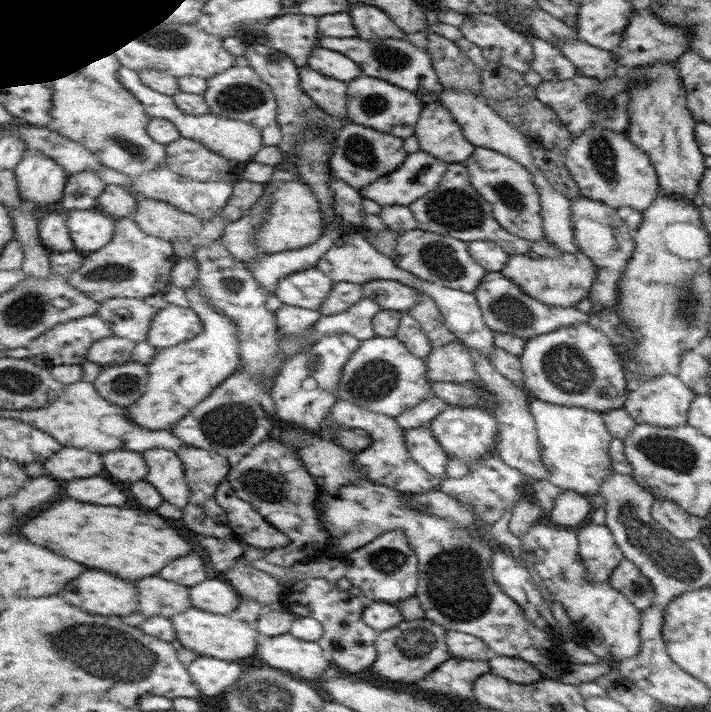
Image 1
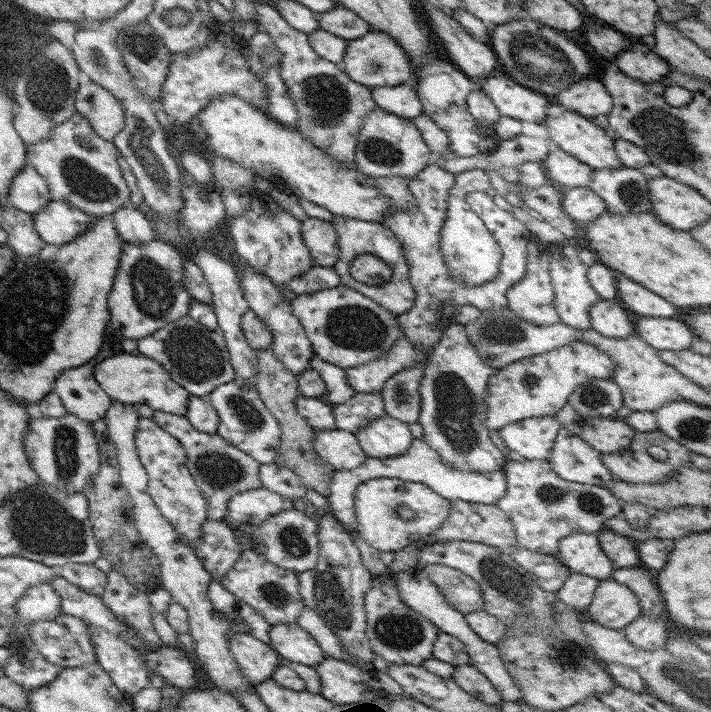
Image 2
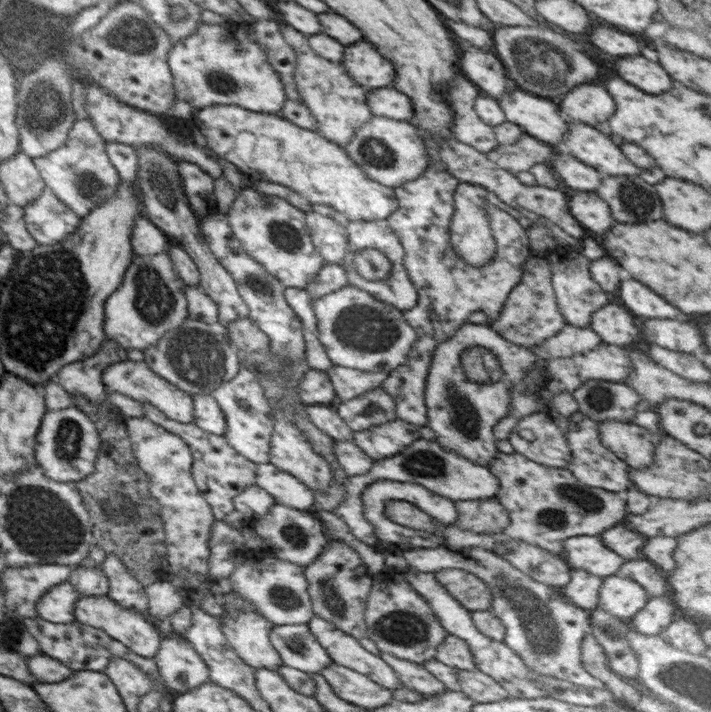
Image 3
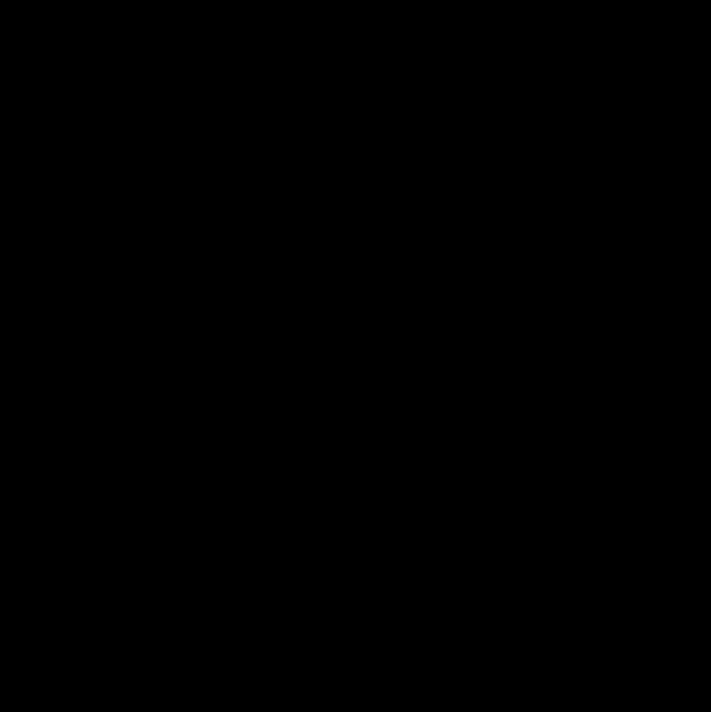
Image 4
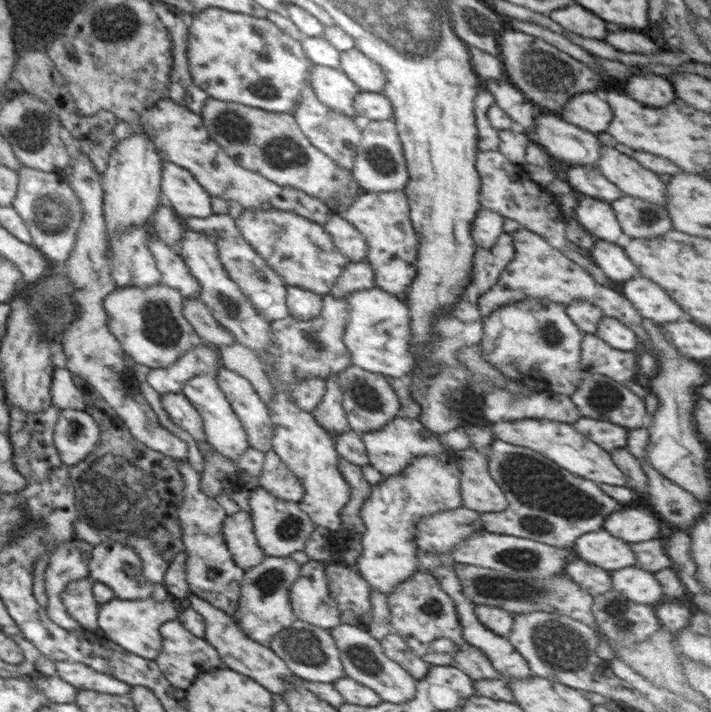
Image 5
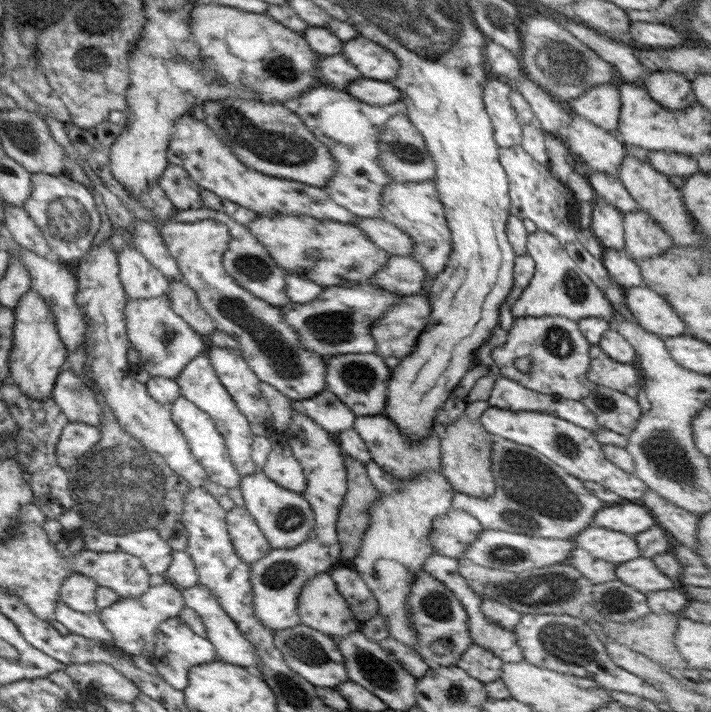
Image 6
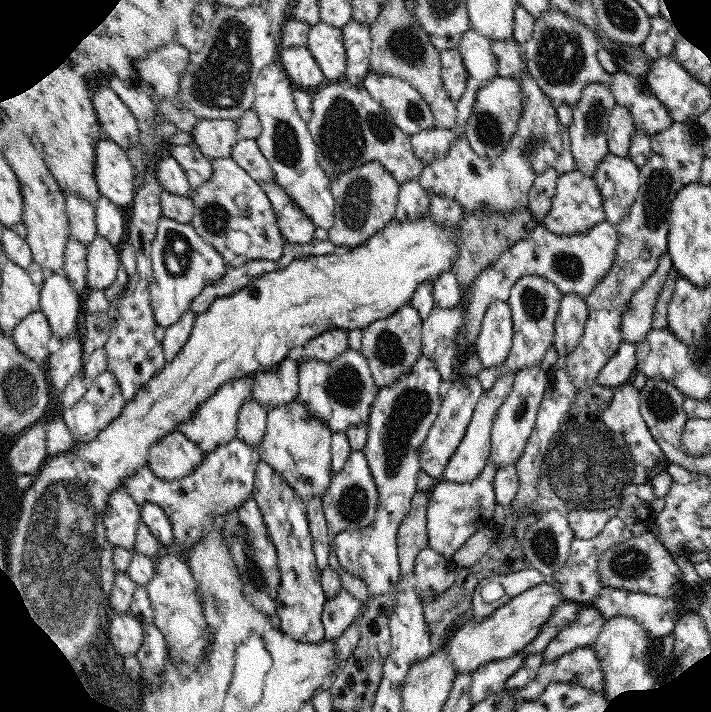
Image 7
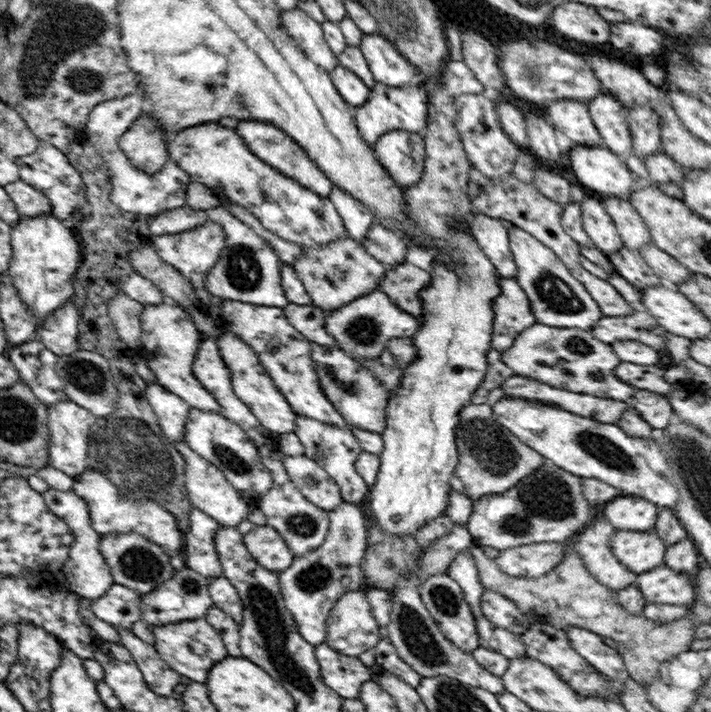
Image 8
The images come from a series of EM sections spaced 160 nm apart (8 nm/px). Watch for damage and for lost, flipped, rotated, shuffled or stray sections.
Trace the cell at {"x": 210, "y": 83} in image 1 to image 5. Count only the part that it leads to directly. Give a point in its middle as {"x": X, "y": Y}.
{"x": 420, "y": 612}

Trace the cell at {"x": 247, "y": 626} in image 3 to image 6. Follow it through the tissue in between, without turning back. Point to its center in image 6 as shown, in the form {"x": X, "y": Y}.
{"x": 277, "y": 581}

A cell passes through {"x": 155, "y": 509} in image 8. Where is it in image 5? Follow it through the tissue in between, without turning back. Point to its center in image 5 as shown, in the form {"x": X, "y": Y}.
{"x": 155, "y": 567}

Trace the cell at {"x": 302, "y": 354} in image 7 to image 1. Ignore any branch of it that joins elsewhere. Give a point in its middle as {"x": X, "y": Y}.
{"x": 383, "y": 376}

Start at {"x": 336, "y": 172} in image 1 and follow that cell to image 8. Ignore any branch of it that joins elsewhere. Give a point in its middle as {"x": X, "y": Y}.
{"x": 305, "y": 528}

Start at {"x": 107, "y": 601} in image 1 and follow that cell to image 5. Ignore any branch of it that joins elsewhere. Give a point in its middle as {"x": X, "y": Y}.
{"x": 696, "y": 207}

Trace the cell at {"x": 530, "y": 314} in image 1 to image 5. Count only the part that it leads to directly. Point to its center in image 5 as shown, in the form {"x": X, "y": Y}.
{"x": 205, "y": 359}

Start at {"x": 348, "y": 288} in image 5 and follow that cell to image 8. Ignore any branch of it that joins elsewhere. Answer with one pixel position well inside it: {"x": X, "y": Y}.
{"x": 402, "y": 284}

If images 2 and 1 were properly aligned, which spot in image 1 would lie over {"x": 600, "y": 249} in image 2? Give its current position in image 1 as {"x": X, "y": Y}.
{"x": 151, "y": 527}

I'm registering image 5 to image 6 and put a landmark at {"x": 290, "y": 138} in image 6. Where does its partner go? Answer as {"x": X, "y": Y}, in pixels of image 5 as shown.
{"x": 291, "y": 148}

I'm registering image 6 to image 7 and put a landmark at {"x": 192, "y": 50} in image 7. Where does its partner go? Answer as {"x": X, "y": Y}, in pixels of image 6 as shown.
{"x": 707, "y": 458}

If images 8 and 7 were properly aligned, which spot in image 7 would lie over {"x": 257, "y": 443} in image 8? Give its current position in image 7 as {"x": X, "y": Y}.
{"x": 495, "y": 394}

